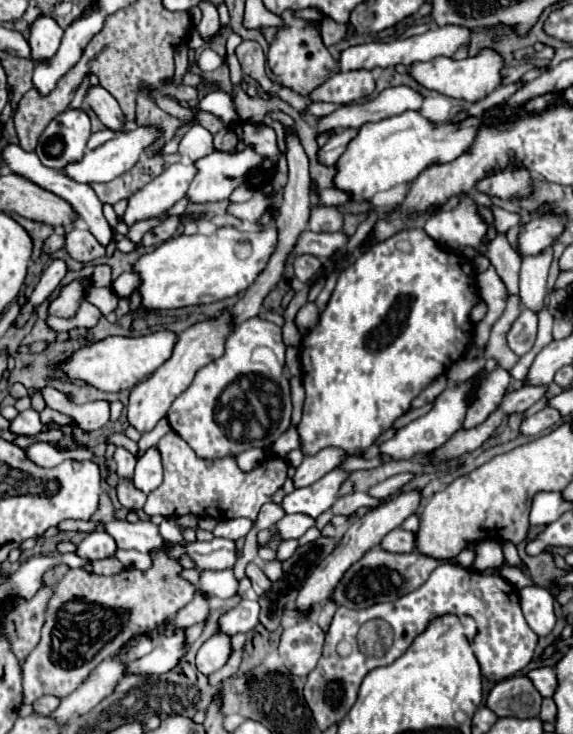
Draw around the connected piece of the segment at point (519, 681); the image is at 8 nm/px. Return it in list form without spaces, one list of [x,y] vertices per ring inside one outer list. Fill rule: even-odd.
[[[515,675],[495,683],[487,697],[487,707],[497,717],[537,717],[541,709],[541,695],[525,675]]]

